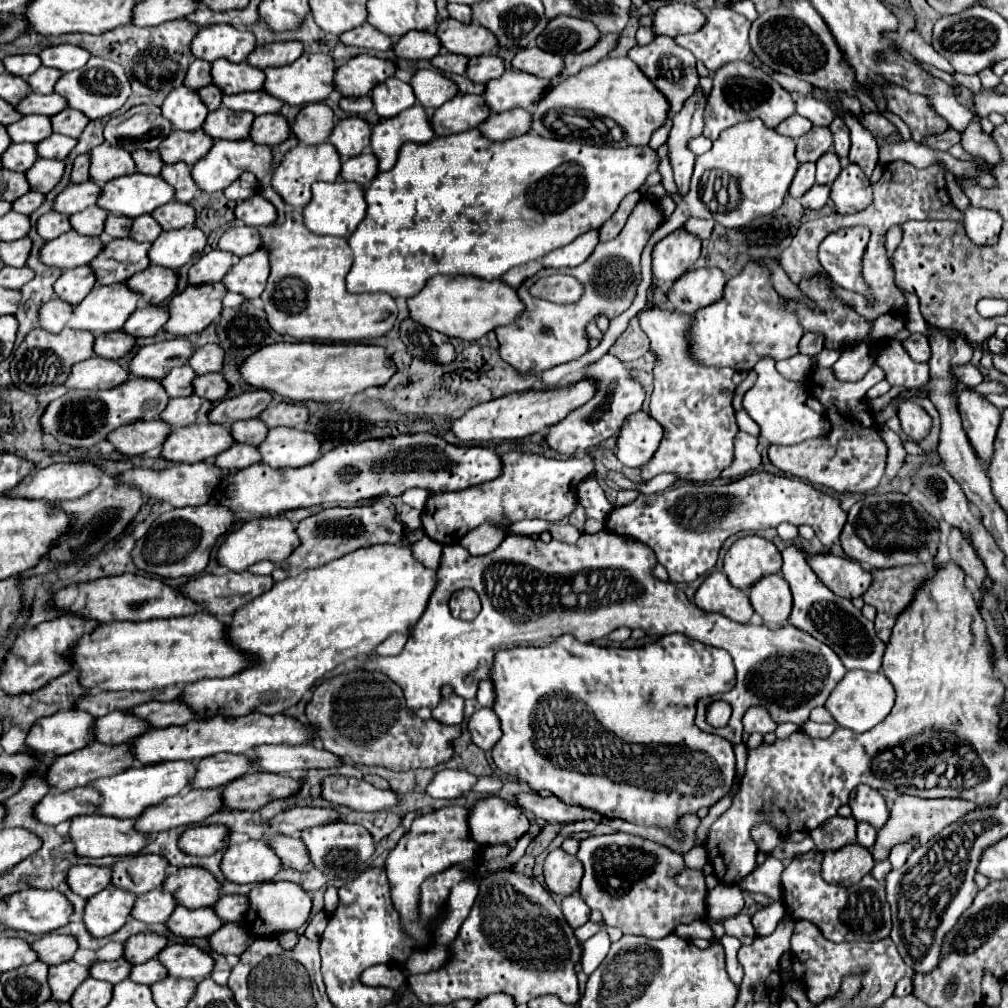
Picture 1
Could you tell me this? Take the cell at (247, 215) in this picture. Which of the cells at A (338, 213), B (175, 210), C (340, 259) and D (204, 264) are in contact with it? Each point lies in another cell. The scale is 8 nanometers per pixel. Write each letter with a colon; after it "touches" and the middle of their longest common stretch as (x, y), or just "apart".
A: apart
B: apart
C: touches (265, 224)
D: apart

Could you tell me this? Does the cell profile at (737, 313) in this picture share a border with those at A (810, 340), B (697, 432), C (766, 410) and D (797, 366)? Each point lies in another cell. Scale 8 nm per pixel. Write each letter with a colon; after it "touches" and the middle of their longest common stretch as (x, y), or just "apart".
A: touches (799, 342)
B: touches (698, 360)
C: touches (764, 356)
D: touches (787, 357)

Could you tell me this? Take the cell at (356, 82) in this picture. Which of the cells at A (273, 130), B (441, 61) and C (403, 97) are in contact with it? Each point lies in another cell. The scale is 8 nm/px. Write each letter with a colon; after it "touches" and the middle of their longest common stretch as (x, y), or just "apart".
A: apart
B: apart
C: touches (381, 82)

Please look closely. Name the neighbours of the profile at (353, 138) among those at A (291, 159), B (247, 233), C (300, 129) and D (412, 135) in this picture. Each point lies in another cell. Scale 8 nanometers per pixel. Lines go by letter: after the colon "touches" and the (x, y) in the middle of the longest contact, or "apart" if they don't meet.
A: touches (335, 149)
B: apart
C: touches (331, 131)
D: touches (370, 138)

